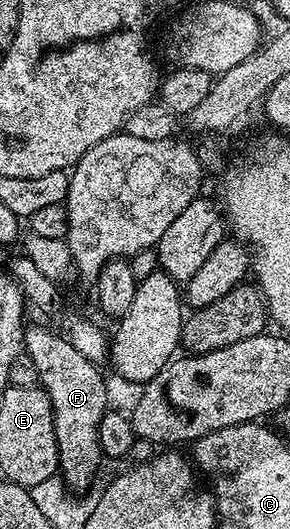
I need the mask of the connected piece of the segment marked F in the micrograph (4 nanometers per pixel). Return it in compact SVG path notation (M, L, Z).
M28 325L23 332L23 350L31 357L33 364L37 364L39 386L51 398L59 453L58 473L72 491L86 491L101 463L97 432L103 415L109 409L107 386L103 383L100 367L85 360L85 356L69 344L66 336L59 332L54 334L47 326Z

